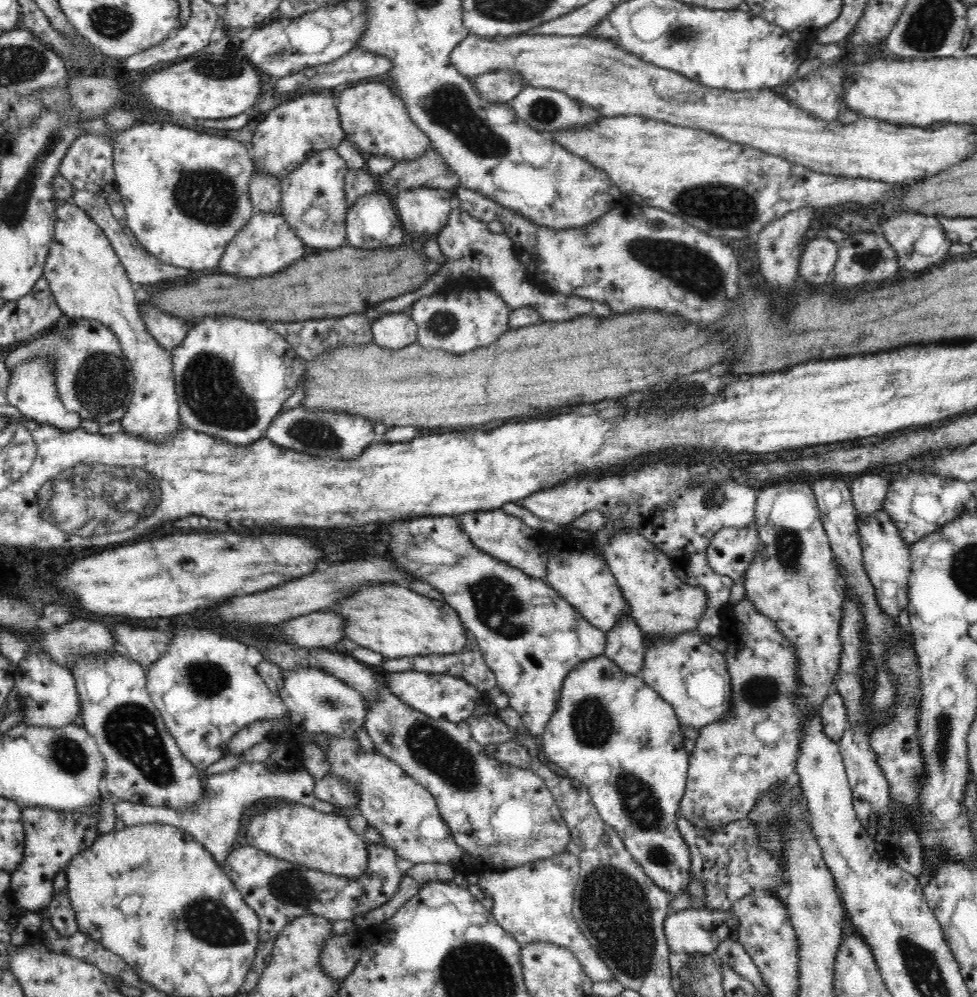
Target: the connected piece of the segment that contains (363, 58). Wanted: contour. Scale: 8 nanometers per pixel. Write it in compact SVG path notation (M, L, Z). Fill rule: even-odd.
M358 46L352 51L347 52L344 56L340 56L338 60L329 62L328 64L319 64L318 66L312 66L312 68L306 68L306 70L300 70L288 78L280 78L276 80L276 88L274 92L278 94L298 94L300 92L318 92L318 90L324 90L326 88L336 88L340 84L356 84L360 79L370 78L370 76L380 76L385 72L389 72L392 68L392 63L383 56L376 56L369 52L360 51Z

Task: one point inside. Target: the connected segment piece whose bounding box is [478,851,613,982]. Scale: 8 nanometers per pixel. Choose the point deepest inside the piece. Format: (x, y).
(534, 903)

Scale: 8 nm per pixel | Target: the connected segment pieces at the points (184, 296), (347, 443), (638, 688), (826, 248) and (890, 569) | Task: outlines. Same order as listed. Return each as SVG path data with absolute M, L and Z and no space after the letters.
M406 242L406 244L404 244L401 248L398 249L379 249L379 250L366 250L366 249L360 249L360 248L353 248L352 246L349 245L343 245L340 246L339 248L336 249L332 249L332 250L327 250L327 251L320 251L318 254L315 255L308 255L305 256L304 258L298 260L298 262L294 262L294 264L290 264L290 266L288 266L288 268L284 268L284 270L280 271L280 272L276 272L275 274L272 274L272 276L260 276L258 278L238 278L236 276L232 276L230 274L209 274L209 275L202 275L198 278L198 280L194 280L194 282L192 282L192 284L188 284L186 286L177 286L175 288L168 288L168 289L160 289L158 292L154 292L153 294L150 294L148 297L143 297L144 301L149 301L149 304L151 304L152 306L155 306L158 310L161 310L162 312L167 312L168 314L171 314L172 316L177 316L178 318L181 318L182 320L185 320L187 322L191 322L191 321L197 321L202 319L204 316L235 316L236 318L243 318L244 320L251 320L252 322L262 322L262 321L266 321L266 322L276 322L276 321L280 321L280 322L300 322L303 320L308 320L308 319L320 319L320 318L328 318L328 317L337 317L337 316L344 316L350 313L365 313L368 314L370 309L373 306L376 306L376 304L378 304L379 302L382 302L383 300L386 299L391 299L392 297L395 297L396 295L401 295L404 294L405 292L408 291L413 291L414 289L417 289L420 285L423 285L427 280L426 278L428 278L432 273L434 273L434 270L437 269L437 267L442 267L442 266L437 266L432 264L428 259L423 259L423 255L424 253L422 252L422 248L421 246L416 246L416 244L414 243L410 243L410 242Z
M299 406L280 412L268 426L266 434L276 447L312 454L312 457L352 461L370 447L374 438L374 426L362 416L310 412Z
M605 654L595 656L593 659L586 659L568 672L564 679L558 706L550 717L548 724L546 724L544 734L542 734L542 748L541 756L544 761L547 761L551 766L570 777L576 784L585 786L604 822L610 828L615 829L617 836L622 837L628 852L640 863L640 866L644 868L644 871L648 873L648 877L656 885L668 891L672 899L675 898L678 892L686 890L690 880L692 857L689 846L681 837L679 829L675 827L675 821L677 820L679 804L687 785L690 751L685 748L683 732L681 732L677 714L671 704L664 702L664 699L655 690L652 690L648 683L639 675L628 674L620 670L620 667L608 659Z
M823 235L814 236L814 238L816 240L810 240L802 250L798 272L806 282L820 286L834 270L834 264L838 258L838 243Z
M884 508L876 512L876 515L864 518L858 526L858 533L861 536L863 565L876 591L878 604L889 618L898 621L898 614L902 610L907 610L909 603L908 578L912 568L909 548L904 544L904 540L900 537L900 530L896 528L896 524Z

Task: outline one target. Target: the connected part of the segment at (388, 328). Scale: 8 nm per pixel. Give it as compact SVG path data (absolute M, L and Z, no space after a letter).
M388 313L373 319L373 342L382 348L404 348L417 342L414 319L400 313Z

